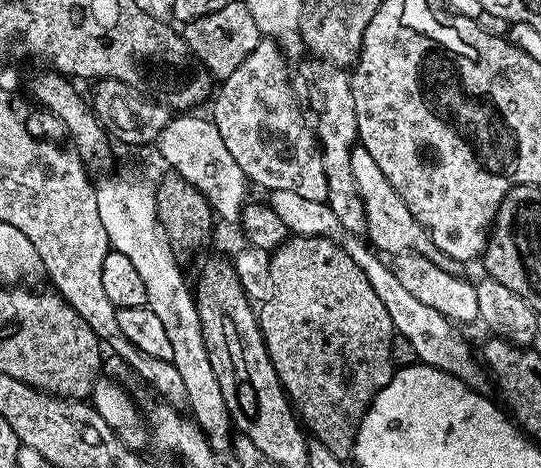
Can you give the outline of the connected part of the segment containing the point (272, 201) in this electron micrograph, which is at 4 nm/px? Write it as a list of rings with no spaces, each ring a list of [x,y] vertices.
[[[282,190],[272,191],[267,201],[271,208],[275,208],[275,213],[283,219],[283,224],[287,224],[290,235],[302,238],[329,238],[332,242],[339,243],[343,252],[347,252],[347,256],[355,260],[355,264],[367,276],[371,288],[375,288],[375,296],[383,300],[383,308],[387,308],[387,316],[391,316],[394,331],[400,337],[401,334],[405,337],[405,342],[413,349],[413,354],[417,357],[414,359],[418,363],[453,374],[459,381],[471,387],[484,387],[485,378],[487,379],[486,371],[475,350],[465,343],[464,336],[457,331],[460,329],[439,312],[435,312],[435,308],[427,308],[427,304],[415,300],[415,296],[411,296],[411,292],[407,292],[407,288],[399,284],[399,276],[395,276],[392,265],[372,245],[369,245],[361,234],[353,234],[347,228],[343,228],[339,216],[331,212],[328,201],[306,200],[295,192]]]

